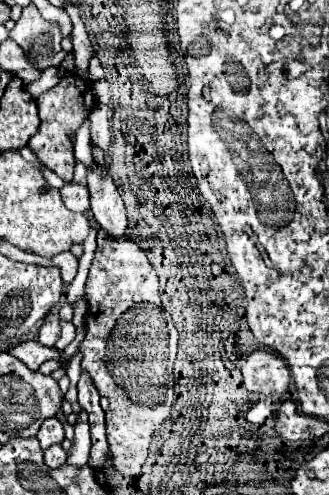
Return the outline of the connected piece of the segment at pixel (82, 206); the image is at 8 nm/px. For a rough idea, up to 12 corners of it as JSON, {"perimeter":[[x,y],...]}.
{"perimeter":[[70,182],[60,192],[68,210],[86,212],[90,194]]}

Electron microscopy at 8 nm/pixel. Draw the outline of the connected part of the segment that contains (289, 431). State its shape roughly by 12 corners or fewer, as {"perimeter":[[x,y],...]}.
{"perimeter":[[282,402],[276,432],[284,440],[302,440],[308,416],[296,402]]}

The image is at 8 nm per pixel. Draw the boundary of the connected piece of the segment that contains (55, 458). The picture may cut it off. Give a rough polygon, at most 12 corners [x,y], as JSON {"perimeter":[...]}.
{"perimeter":[[50,446],[44,452],[48,468],[60,468],[66,462],[62,446]]}

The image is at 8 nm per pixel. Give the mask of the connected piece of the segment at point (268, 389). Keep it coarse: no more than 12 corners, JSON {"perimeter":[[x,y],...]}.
{"perimeter":[[264,348],[242,368],[250,392],[280,400],[290,388],[286,360]]}

